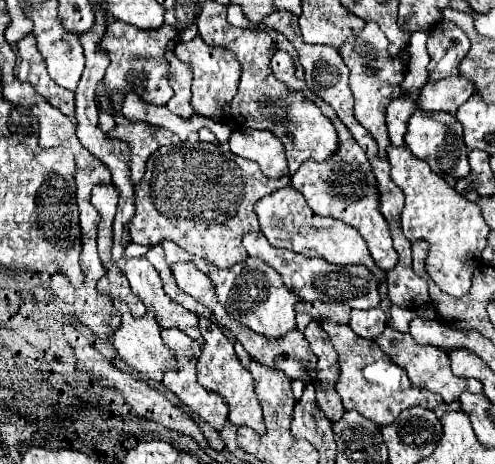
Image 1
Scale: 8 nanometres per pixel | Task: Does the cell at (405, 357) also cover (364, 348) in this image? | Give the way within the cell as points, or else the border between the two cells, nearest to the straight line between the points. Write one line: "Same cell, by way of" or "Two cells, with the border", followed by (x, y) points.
Two cells, with the border (376, 340), (380, 349), (395, 364), (398, 364), (406, 371), (406, 375), (414, 387), (437, 393), (440, 397)

